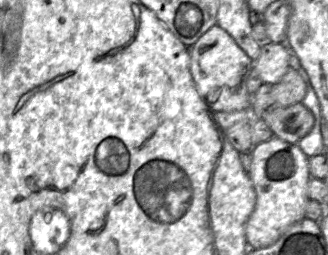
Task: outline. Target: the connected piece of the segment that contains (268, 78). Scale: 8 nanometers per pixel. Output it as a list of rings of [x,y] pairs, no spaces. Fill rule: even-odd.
[[[266,42],[260,44],[260,54],[253,63],[263,83],[278,83],[290,69],[284,43]]]

